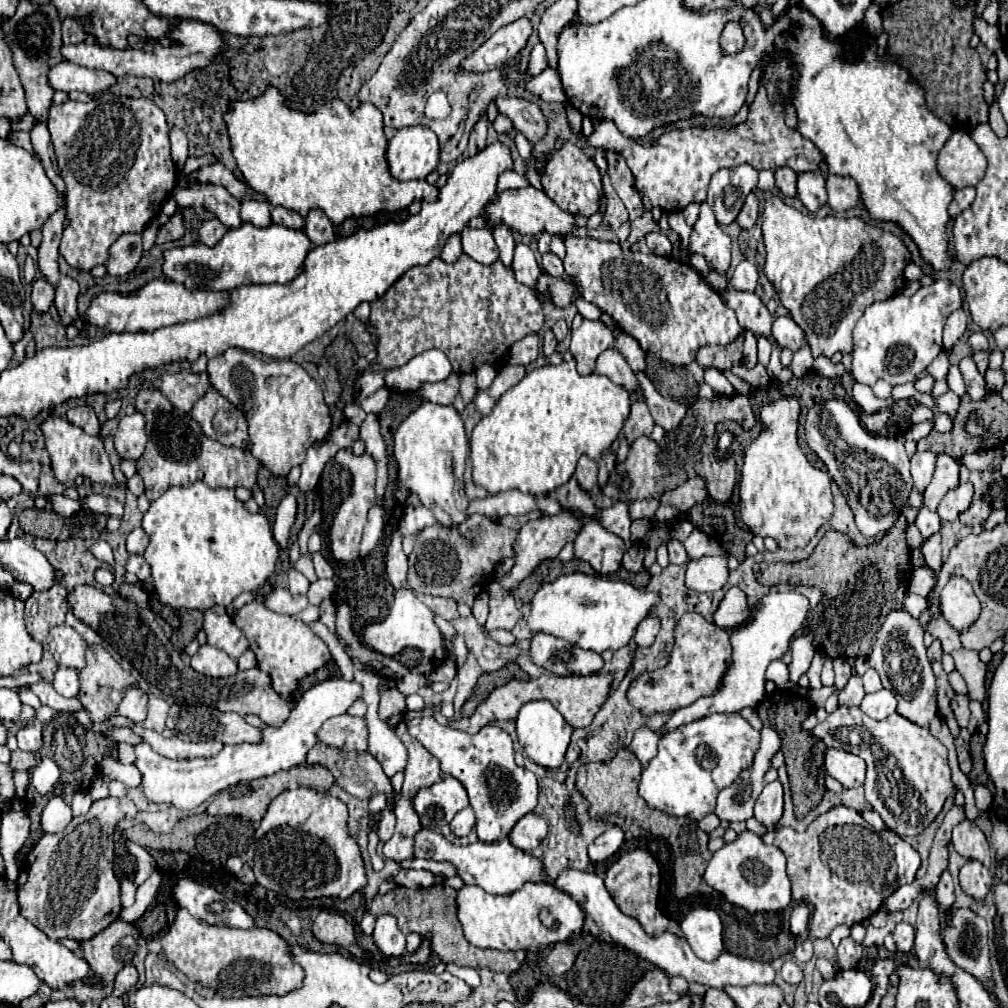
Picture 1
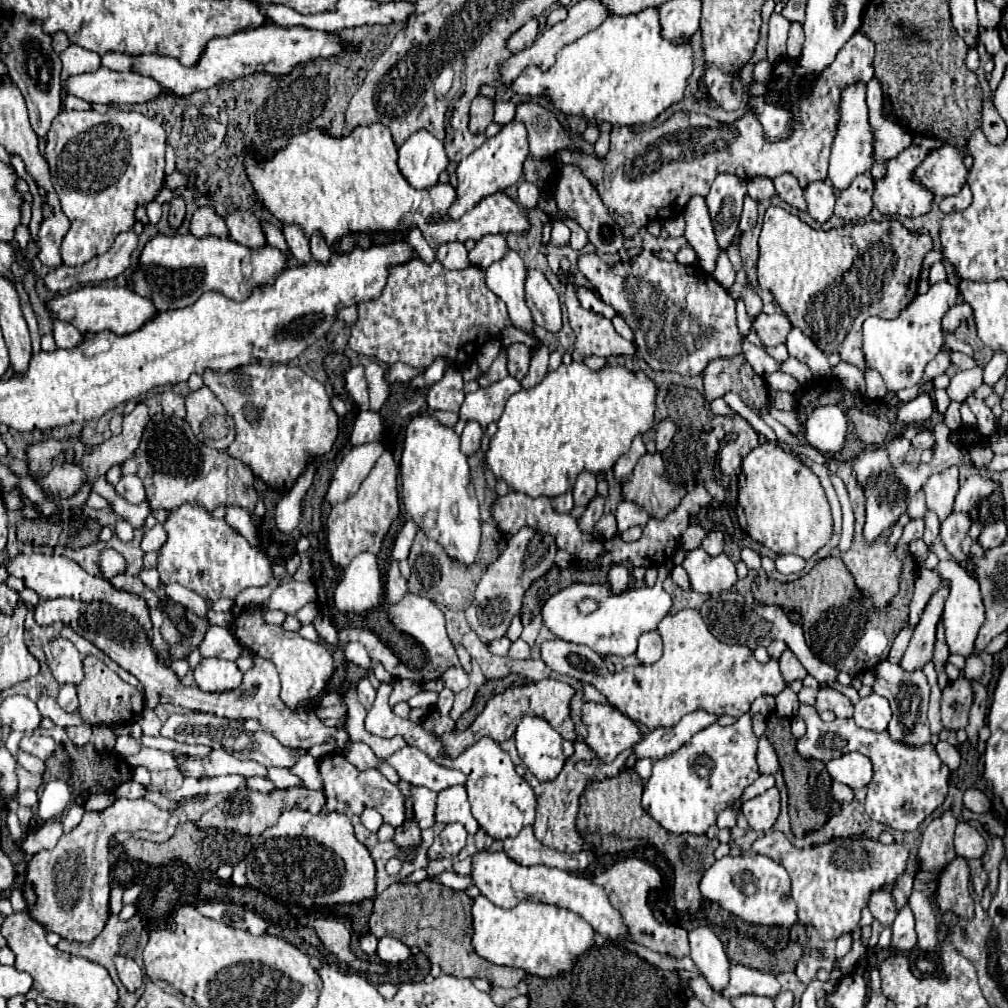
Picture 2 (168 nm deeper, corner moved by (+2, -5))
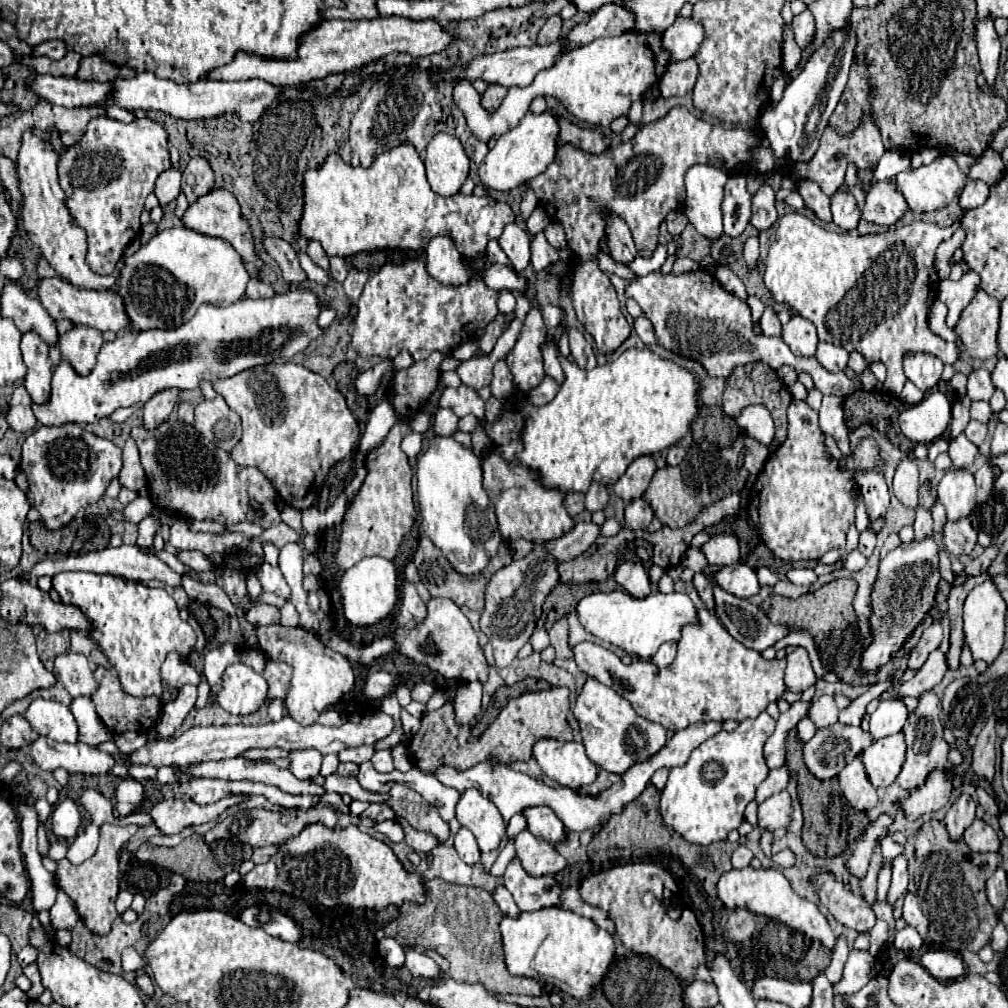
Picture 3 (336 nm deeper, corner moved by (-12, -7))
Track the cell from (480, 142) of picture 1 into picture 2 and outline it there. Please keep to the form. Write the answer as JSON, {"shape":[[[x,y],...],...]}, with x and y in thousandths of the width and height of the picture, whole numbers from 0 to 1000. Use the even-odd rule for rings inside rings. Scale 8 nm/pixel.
{"shape":[[[471,96],[467,102],[467,120],[465,120],[465,130],[469,134],[481,132],[485,122],[489,120],[489,100],[483,96]]]}

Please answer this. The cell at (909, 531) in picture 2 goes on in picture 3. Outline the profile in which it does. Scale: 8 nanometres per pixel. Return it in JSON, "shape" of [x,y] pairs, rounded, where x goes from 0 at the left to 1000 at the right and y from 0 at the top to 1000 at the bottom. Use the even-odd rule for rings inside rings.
{"shape":[[[924,533],[912,539],[904,537],[900,541],[892,541],[874,557],[870,576],[866,578],[866,586],[864,586],[862,622],[864,622],[866,636],[862,642],[858,642],[854,650],[852,664],[856,668],[870,666],[878,658],[882,658],[892,644],[896,644],[900,634],[906,630],[908,622],[928,602],[932,576],[934,576],[932,543]],[[900,561],[906,561],[906,563],[900,563]]]}

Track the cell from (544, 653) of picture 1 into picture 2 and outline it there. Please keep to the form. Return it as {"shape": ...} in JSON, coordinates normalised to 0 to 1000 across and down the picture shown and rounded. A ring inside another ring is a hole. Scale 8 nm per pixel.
{"shape":[[[678,604],[670,610],[662,610],[654,618],[652,626],[656,626],[660,648],[652,658],[644,660],[644,664],[634,660],[620,662],[614,668],[604,668],[596,650],[580,640],[563,638],[557,634],[541,636],[537,640],[537,654],[551,668],[592,682],[608,701],[624,713],[638,717],[644,725],[652,721],[668,721],[678,709],[693,703],[709,709],[735,711],[743,705],[751,691],[769,691],[781,680],[769,654],[755,660],[749,656],[743,642],[715,638],[705,630],[691,604]]]}

